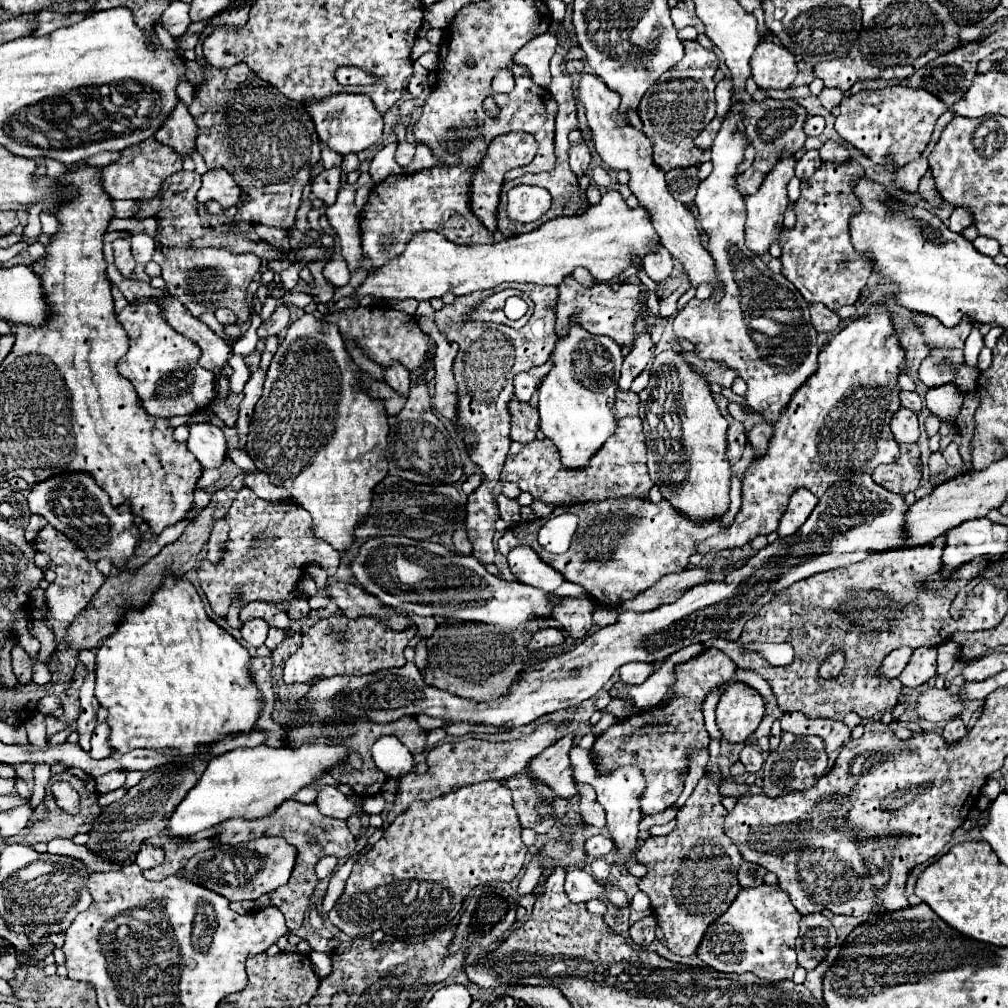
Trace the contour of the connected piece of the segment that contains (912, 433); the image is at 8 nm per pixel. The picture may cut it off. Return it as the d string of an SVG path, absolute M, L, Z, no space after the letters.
M901 406L899 412L893 414L891 432L893 432L893 438L897 442L917 442L917 438L919 438L917 414L913 410Z

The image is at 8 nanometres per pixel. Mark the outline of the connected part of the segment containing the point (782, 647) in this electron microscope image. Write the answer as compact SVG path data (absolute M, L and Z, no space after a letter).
M787 642L785 644L773 644L767 648L761 648L759 644L751 644L749 648L763 654L769 660L769 664L789 664L793 658L793 646Z

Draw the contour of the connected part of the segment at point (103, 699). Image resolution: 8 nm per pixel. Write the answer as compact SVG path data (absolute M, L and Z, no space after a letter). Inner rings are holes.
M169 570L163 576L163 584L153 592L153 598L143 608L127 610L115 632L103 638L97 648L95 698L109 708L107 722L111 726L111 748L117 752L135 748L175 748L185 762L191 760L197 748L221 740L223 734L249 732L255 726L263 700L249 678L249 658L249 652L207 616L195 586Z

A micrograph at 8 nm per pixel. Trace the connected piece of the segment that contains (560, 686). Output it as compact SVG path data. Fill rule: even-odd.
M857 472L847 480L837 480L819 498L815 512L811 512L795 536L777 538L773 544L757 550L753 558L727 574L727 578L721 582L697 584L683 592L683 596L679 596L675 602L663 604L645 614L621 614L613 626L599 628L575 650L527 666L513 680L507 696L499 696L489 702L475 702L471 698L461 698L427 686L415 662L409 660L401 668L379 670L365 676L321 678L311 684L311 690L303 696L303 700L299 700L295 712L303 722L323 720L347 712L355 718L365 716L373 724L391 724L403 716L425 714L449 724L469 722L491 724L497 728L523 726L541 718L543 714L577 706L579 702L595 696L615 674L615 670L627 662L661 662L665 656L671 656L683 646L705 642L707 638L737 640L743 624L747 618L751 618L751 612L757 612L773 598L773 594L781 592L797 580L817 572L849 566L851 562L863 560L867 552L901 548L905 510L907 504L903 496L895 496L893 492L875 484L865 472ZM657 634L661 636L661 646L655 646Z

